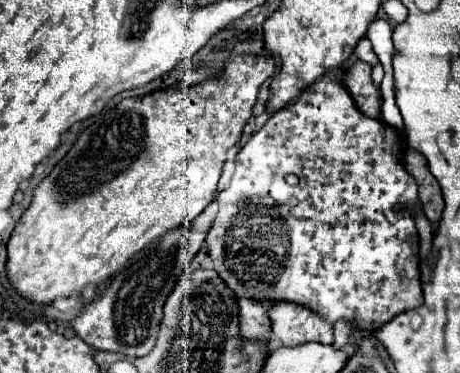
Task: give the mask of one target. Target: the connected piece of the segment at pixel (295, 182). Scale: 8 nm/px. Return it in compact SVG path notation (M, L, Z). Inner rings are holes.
M345 69L329 71L325 77L315 81L309 89L305 89L293 103L289 103L289 107L271 115L267 119L267 123L257 133L253 133L249 137L249 141L241 147L241 151L237 153L237 159L235 159L235 173L231 177L231 183L227 185L227 189L223 189L217 195L219 213L217 213L213 227L209 229L209 235L207 235L207 247L209 247L207 253L213 261L213 269L217 271L217 275L237 295L235 299L239 305L239 331L241 331L241 339L245 339L249 343L263 343L263 345L271 343L269 309L281 299L315 311L321 319L325 319L331 325L345 319L351 327L355 327L359 331L367 331L367 333L373 333L375 329L379 329L387 321L391 321L395 315L415 309L423 303L421 271L419 271L419 235L417 235L417 227L415 227L415 215L411 211L411 207L421 207L421 203L419 203L417 183L407 173L405 163L403 163L405 151L407 151L405 149L407 139L401 131L391 127L389 123L383 123L379 119L371 119L355 107L351 93L347 91L345 83L341 81L343 73L345 73Z

